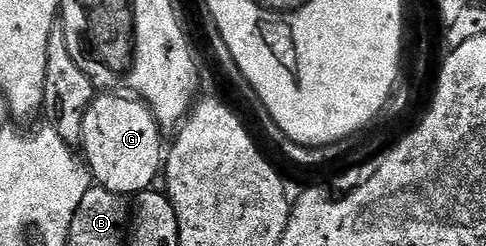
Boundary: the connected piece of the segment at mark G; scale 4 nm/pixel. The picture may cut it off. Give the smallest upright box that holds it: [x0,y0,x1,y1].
[80,93,164,197]

